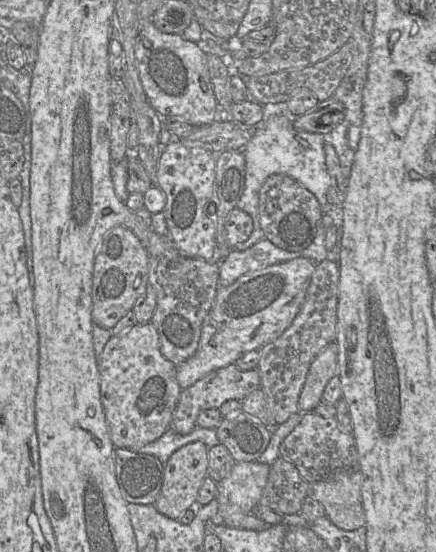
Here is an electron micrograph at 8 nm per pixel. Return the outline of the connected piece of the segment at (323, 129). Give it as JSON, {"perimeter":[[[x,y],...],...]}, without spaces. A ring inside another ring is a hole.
{"perimeter":[[[332,97],[318,102],[313,110],[301,116],[293,117],[293,126],[297,130],[325,136],[338,126],[344,117],[344,105]]]}

